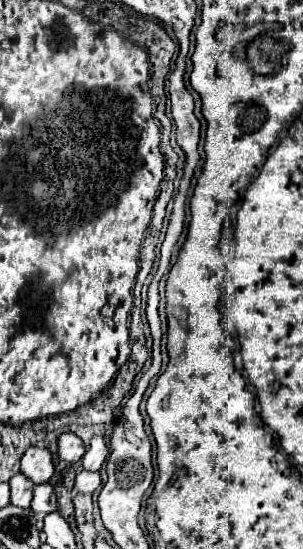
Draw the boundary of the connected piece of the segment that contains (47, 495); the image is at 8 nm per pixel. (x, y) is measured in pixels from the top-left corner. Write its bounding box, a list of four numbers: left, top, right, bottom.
[32,483,56,513]

